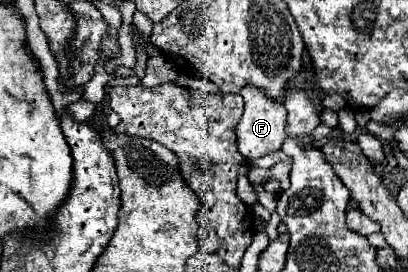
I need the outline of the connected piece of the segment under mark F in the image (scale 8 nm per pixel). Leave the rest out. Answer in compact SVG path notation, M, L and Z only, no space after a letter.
M251 84L241 88L241 96L245 100L245 112L237 124L237 146L239 146L239 152L249 158L249 160L255 160L271 150L279 150L283 140L285 140L285 118L287 118L287 112L285 112L285 106L283 102L279 100L273 100L269 96L265 96L261 92L261 88L253 88Z

